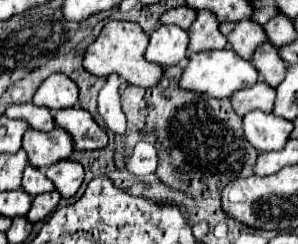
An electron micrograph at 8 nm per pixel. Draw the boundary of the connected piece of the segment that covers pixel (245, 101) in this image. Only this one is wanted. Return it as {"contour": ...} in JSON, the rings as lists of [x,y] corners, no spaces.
{"contour":[[[258,80],[256,86],[252,86],[252,88],[244,88],[244,90],[238,90],[236,94],[232,94],[232,106],[234,106],[236,114],[240,114],[240,116],[244,116],[252,110],[272,112],[274,100],[276,100],[276,90],[268,84],[264,84],[264,80]]]}

